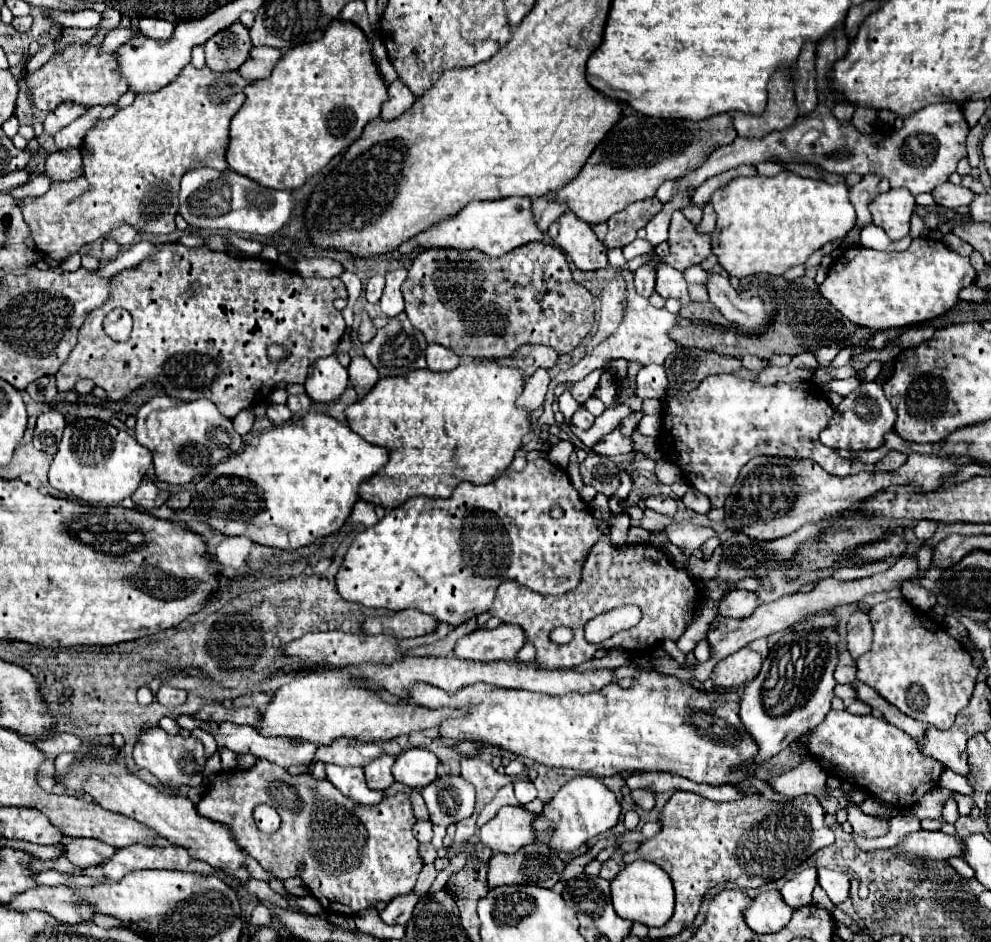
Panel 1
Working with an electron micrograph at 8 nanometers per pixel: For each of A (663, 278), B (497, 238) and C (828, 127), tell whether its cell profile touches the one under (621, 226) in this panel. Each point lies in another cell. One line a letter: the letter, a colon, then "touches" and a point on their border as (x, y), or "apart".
A: apart
B: apart
C: touches (655, 215)

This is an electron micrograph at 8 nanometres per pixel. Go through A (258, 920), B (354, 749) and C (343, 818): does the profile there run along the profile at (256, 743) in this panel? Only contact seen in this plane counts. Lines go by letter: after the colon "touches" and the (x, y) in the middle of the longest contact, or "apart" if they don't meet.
A: apart
B: touches (315, 753)
C: touches (272, 762)

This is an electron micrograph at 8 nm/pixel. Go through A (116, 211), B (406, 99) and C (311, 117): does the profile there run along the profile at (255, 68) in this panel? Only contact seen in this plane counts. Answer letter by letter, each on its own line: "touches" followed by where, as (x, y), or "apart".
A: touches (243, 77)
B: apart
C: touches (272, 70)

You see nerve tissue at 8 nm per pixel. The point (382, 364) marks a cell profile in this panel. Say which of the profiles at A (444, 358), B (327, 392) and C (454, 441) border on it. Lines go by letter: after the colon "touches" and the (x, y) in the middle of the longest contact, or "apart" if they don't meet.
A: touches (425, 356)
B: apart
C: touches (404, 374)

